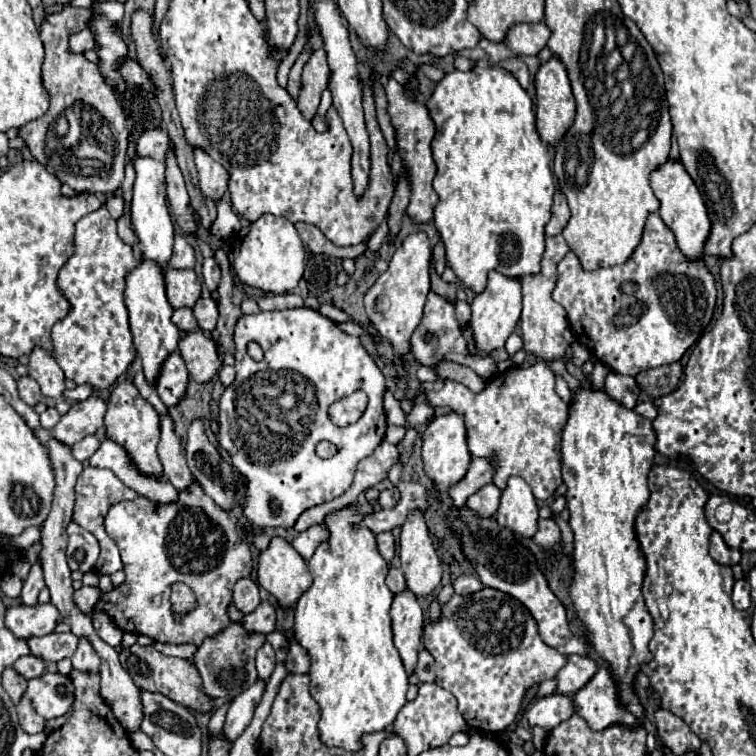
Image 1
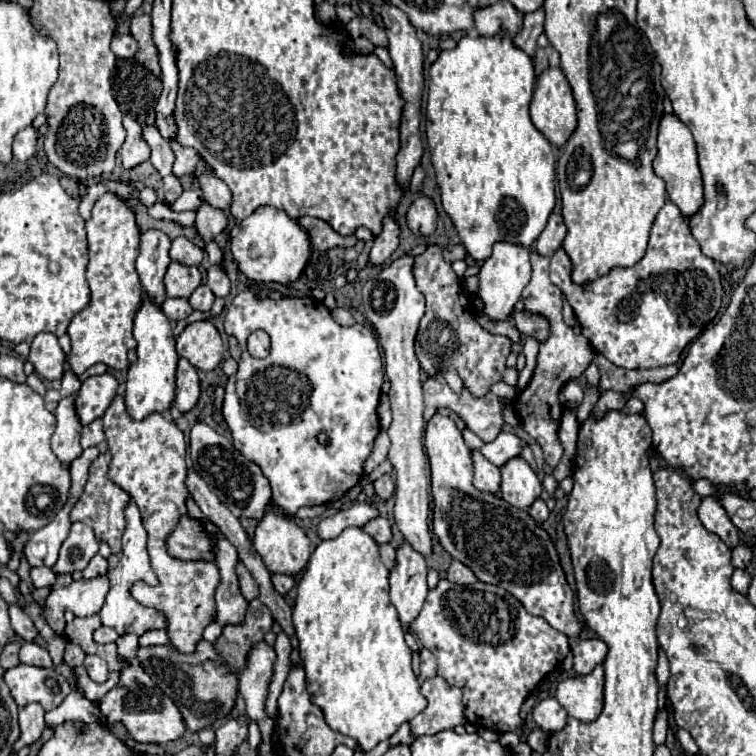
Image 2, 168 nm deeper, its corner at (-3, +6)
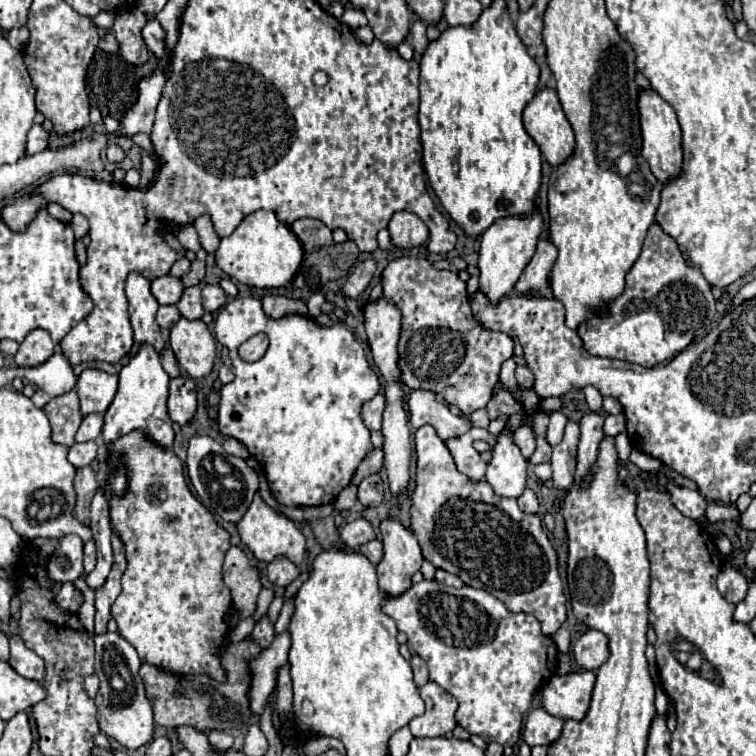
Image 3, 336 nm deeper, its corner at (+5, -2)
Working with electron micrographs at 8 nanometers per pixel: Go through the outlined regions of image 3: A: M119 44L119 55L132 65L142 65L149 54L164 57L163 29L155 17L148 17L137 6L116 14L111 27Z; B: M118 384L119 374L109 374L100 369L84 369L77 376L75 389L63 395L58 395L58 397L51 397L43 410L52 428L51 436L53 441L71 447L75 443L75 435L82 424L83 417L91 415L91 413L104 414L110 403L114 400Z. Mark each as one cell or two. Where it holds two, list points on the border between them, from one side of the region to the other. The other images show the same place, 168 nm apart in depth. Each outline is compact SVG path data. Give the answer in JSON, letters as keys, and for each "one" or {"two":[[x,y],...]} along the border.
{"A":{"two":[[148,17],[140,33],[150,52]]},"B":{"two":[[75,389],[78,397],[79,411],[83,416]]}}

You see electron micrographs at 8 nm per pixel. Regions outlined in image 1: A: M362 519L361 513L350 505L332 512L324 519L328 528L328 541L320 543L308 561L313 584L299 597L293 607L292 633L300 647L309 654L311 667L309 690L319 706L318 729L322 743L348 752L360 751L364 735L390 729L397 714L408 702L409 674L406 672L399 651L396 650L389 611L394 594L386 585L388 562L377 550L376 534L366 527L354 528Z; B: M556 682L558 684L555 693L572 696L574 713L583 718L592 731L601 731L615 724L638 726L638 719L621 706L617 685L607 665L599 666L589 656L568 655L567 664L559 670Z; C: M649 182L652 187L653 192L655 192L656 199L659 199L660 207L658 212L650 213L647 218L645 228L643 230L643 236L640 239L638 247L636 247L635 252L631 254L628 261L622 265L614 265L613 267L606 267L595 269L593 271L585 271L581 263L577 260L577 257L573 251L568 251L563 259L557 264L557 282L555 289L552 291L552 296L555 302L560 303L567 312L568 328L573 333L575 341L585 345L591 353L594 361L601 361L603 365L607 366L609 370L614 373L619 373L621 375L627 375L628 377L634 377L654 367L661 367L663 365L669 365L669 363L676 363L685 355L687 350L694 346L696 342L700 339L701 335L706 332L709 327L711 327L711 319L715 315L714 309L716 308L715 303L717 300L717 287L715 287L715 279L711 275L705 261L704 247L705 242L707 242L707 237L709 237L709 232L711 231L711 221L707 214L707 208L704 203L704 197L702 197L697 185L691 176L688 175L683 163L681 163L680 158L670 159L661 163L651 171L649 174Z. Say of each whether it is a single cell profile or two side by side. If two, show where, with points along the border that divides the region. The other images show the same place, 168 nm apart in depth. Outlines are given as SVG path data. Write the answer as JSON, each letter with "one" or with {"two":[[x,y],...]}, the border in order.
{"A":"one","B":{"two":[[600,666],[588,681],[571,695]]},"C":{"two":[[658,212],[660,218],[674,234],[678,248],[688,258],[703,258]]}}

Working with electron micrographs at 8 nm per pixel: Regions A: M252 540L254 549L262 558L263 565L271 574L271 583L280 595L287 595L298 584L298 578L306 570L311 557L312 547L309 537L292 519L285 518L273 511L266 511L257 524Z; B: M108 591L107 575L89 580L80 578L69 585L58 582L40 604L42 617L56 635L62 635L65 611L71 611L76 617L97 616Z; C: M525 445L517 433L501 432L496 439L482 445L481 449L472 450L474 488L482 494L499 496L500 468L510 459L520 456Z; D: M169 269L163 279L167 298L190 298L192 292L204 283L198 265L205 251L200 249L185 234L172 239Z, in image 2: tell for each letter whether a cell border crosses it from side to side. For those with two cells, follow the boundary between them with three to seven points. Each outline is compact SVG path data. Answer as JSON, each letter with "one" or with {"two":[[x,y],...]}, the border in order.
{"A":{"two":[[271,575],[286,574],[297,579]]},"B":"one","C":{"two":[[477,449],[485,458],[499,468]]},"D":{"two":[[172,261],[176,260],[188,266],[197,266]]}}

